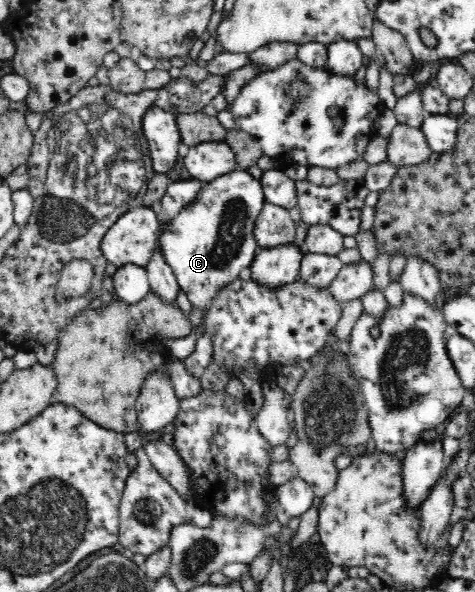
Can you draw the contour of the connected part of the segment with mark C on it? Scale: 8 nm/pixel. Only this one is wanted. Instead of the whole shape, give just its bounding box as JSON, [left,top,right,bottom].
[158,169,265,312]

